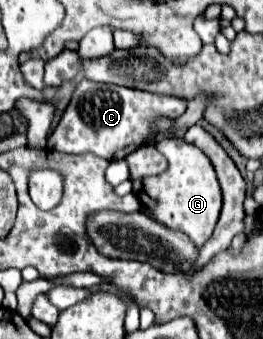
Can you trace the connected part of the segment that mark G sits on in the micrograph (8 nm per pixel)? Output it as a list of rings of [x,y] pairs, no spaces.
[[[165,136],[157,142],[157,150],[169,160],[169,168],[159,176],[147,176],[139,182],[133,182],[135,196],[139,202],[151,210],[153,220],[161,222],[171,230],[185,232],[199,248],[211,238],[221,212],[221,188],[215,176],[215,170],[193,144],[185,144],[183,138]]]

